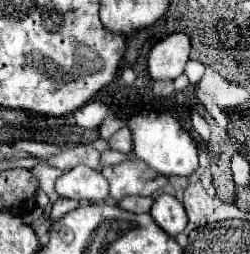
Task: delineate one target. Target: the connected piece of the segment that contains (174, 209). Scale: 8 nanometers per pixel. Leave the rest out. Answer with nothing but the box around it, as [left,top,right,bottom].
[150,195,188,237]

